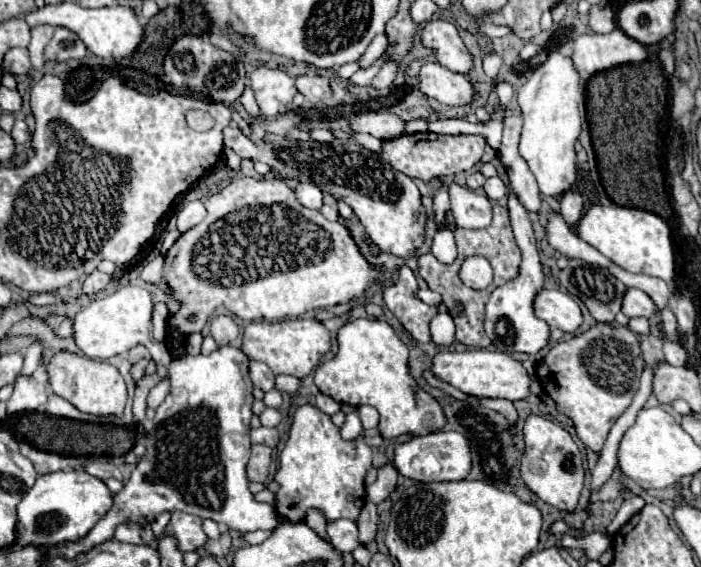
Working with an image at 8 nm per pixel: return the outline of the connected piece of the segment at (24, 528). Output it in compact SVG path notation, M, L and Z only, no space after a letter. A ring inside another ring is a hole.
M69 470L69 472L43 474L37 478L37 482L25 494L25 498L17 504L17 540L15 540L15 544L19 544L19 546L33 544L39 548L49 548L49 546L61 544L65 540L71 540L71 542L79 540L79 538L87 536L87 532L97 524L97 520L109 512L111 504L113 504L113 494L109 492L109 488L99 478L95 478L87 472Z

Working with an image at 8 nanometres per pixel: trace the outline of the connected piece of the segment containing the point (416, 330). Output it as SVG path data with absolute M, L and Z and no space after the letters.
M401 266L399 280L383 290L383 300L417 342L431 342L429 322L437 314L437 308L423 304L415 296L415 292L417 292L417 280L413 270Z

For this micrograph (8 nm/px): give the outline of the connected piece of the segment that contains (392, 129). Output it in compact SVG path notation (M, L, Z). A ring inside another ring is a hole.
M381 110L381 112L363 112L359 116L351 118L351 128L355 132L367 132L375 138L397 138L405 134L405 120L399 116Z

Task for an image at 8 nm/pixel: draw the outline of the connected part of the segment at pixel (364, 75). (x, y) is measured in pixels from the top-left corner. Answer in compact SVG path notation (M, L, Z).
M381 56L371 68L367 68L367 70L357 70L351 78L349 78L349 82L351 84L357 84L357 86L369 86L371 84L371 80L373 80L373 76L379 72L379 68L381 68L381 64L387 60L387 56Z

